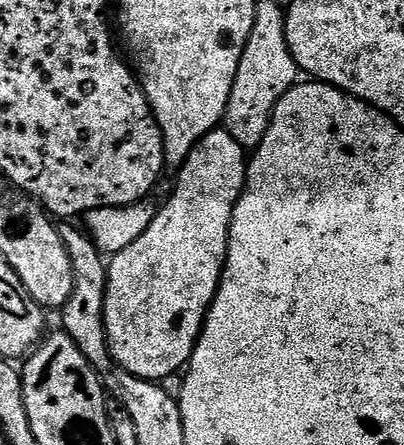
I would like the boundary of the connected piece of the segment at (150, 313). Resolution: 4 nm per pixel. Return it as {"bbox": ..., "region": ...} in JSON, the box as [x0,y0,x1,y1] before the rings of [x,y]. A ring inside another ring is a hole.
{"bbox":[105,130,249,382],"region":[[[216,130],[205,138],[201,138],[193,146],[189,158],[183,163],[183,167],[178,169],[179,181],[175,184],[175,193],[168,198],[167,205],[164,208],[160,207],[156,211],[149,230],[145,230],[145,234],[141,234],[141,238],[137,238],[137,242],[133,242],[133,246],[125,246],[125,250],[114,253],[110,257],[107,264],[105,330],[107,331],[107,341],[109,342],[112,358],[120,368],[124,368],[129,374],[140,376],[142,380],[162,382],[169,374],[174,372],[182,373],[186,369],[191,358],[191,351],[195,348],[195,343],[199,341],[199,335],[203,333],[203,323],[207,321],[207,312],[215,300],[215,295],[219,289],[219,280],[223,277],[223,264],[227,260],[227,239],[231,229],[231,219],[233,218],[233,210],[243,193],[243,187],[247,185],[248,163],[249,156],[244,146],[240,144],[240,139],[231,136],[226,130]]]}

